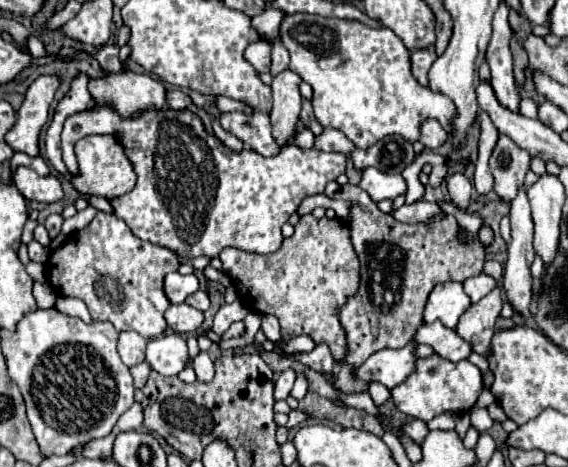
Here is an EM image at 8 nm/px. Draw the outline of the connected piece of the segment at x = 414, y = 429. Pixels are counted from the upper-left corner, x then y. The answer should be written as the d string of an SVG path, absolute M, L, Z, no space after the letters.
M414 420L414 422L406 424L400 432L406 434L406 436L410 436L416 444L422 444L422 436L426 436L428 426L426 426L426 422L422 422L422 420Z

